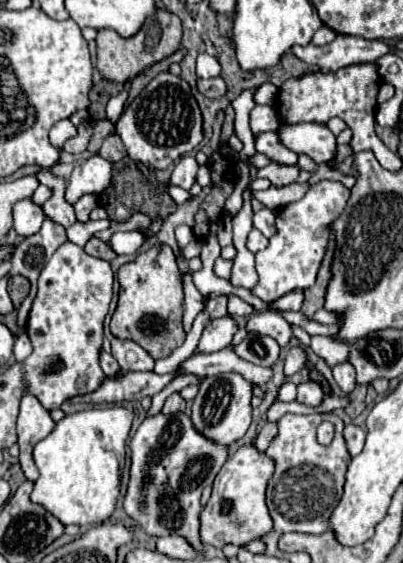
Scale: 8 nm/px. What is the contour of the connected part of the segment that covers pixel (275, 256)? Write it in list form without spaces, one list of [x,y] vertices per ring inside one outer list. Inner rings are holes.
[[[319,181],[299,201],[293,201],[277,211],[275,235],[269,237],[267,249],[255,255],[259,283],[253,289],[263,301],[277,301],[277,297],[293,289],[309,289],[315,285],[317,271],[327,251],[333,221],[343,213],[349,201],[349,189],[339,181]]]

